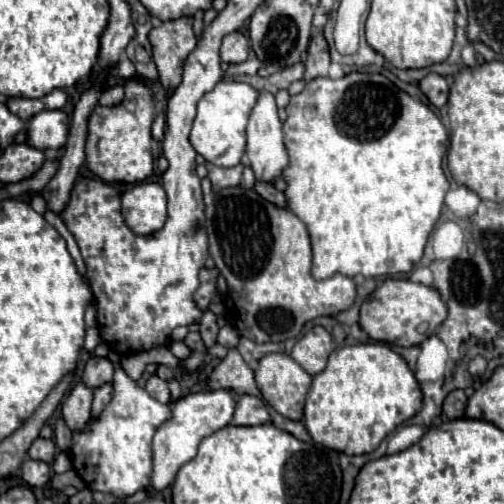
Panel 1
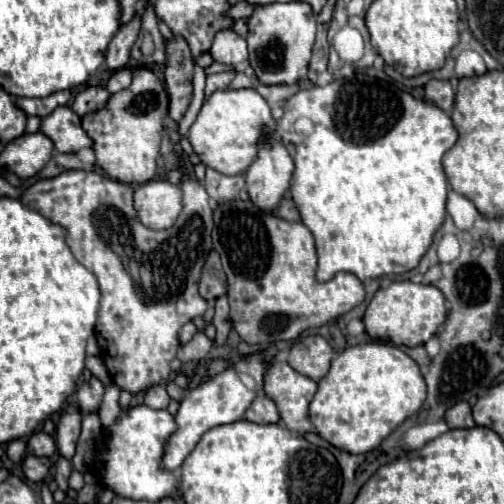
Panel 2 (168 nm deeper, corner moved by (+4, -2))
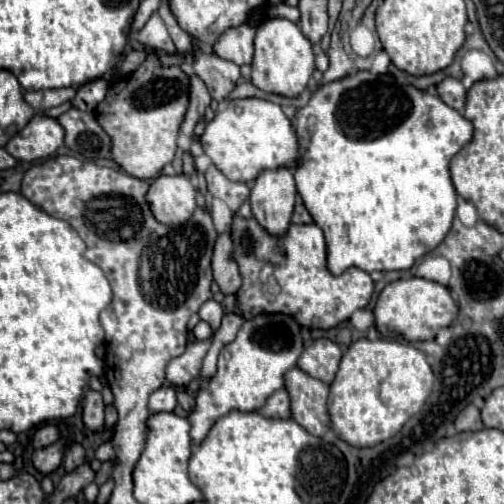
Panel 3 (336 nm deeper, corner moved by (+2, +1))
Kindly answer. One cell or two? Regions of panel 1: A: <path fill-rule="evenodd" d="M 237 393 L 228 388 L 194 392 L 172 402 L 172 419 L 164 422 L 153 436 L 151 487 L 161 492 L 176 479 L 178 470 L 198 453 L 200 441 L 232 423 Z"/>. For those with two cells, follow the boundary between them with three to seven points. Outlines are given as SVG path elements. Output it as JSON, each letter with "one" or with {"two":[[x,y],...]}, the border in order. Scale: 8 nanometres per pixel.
{"A":"one"}

